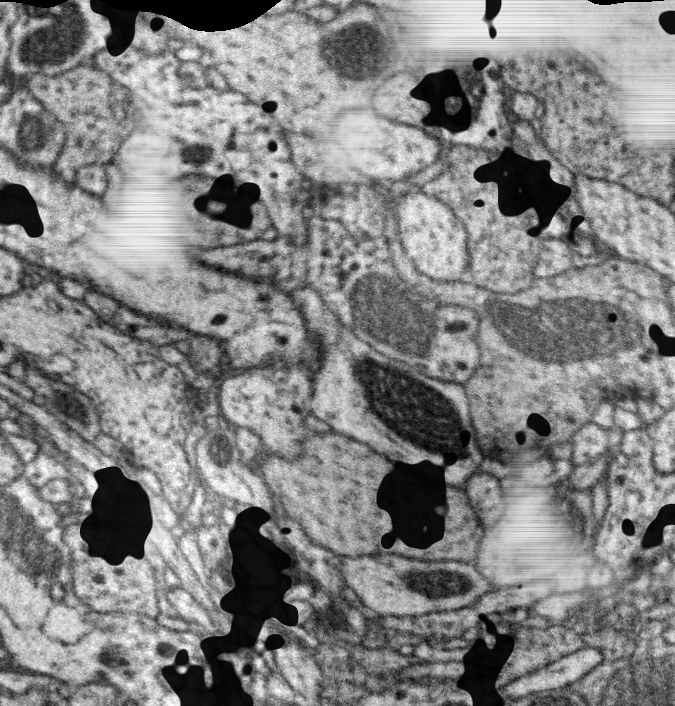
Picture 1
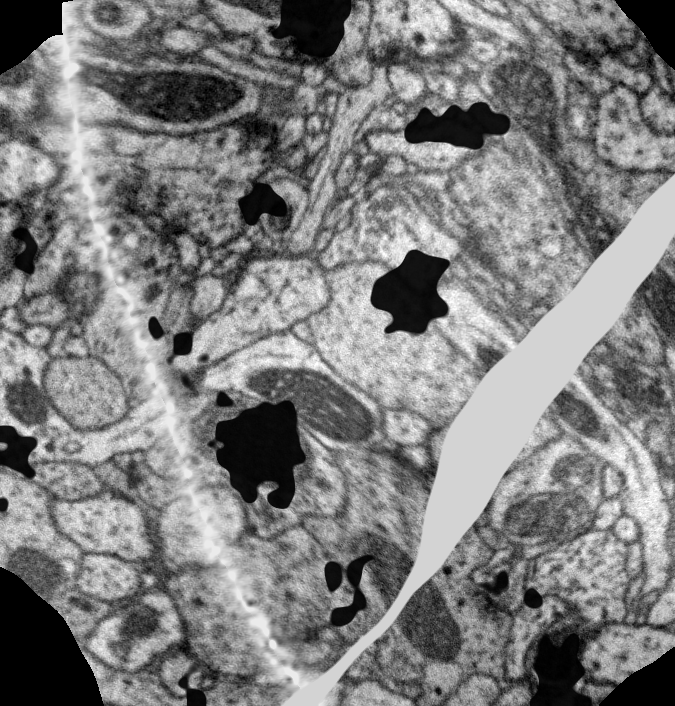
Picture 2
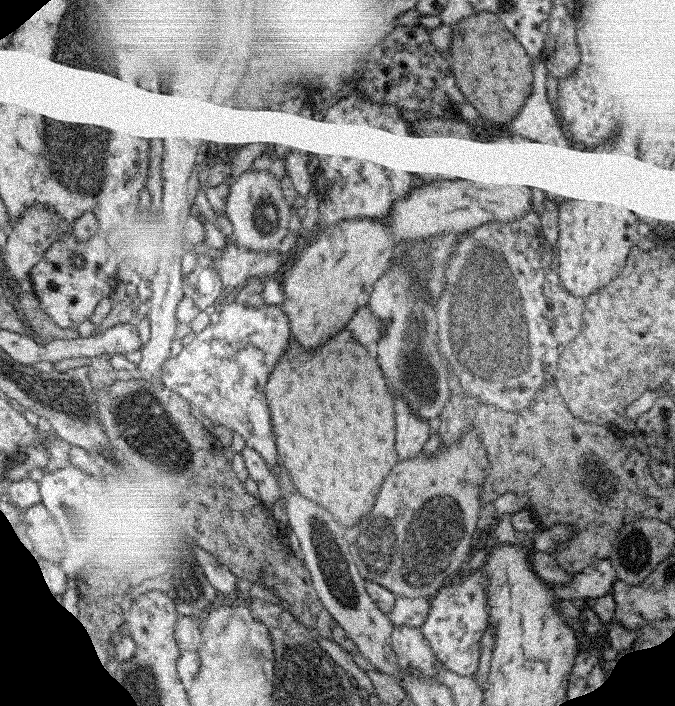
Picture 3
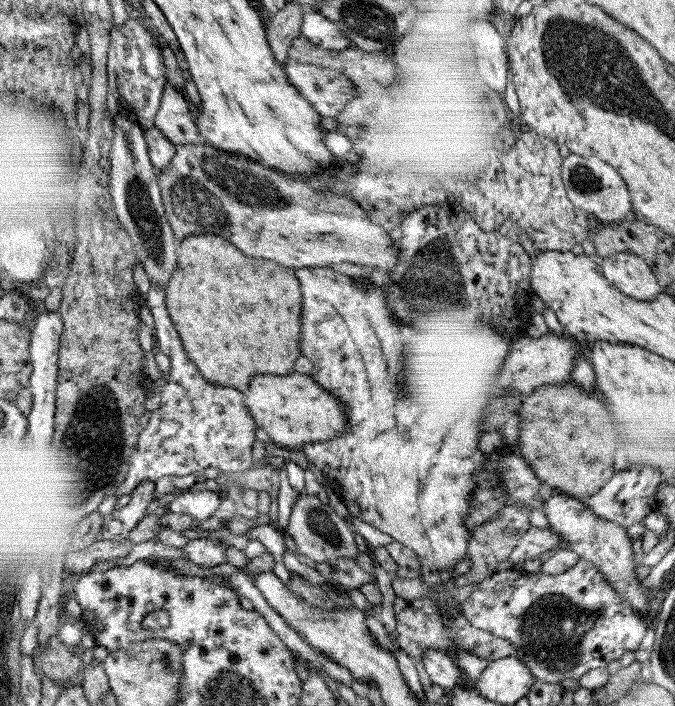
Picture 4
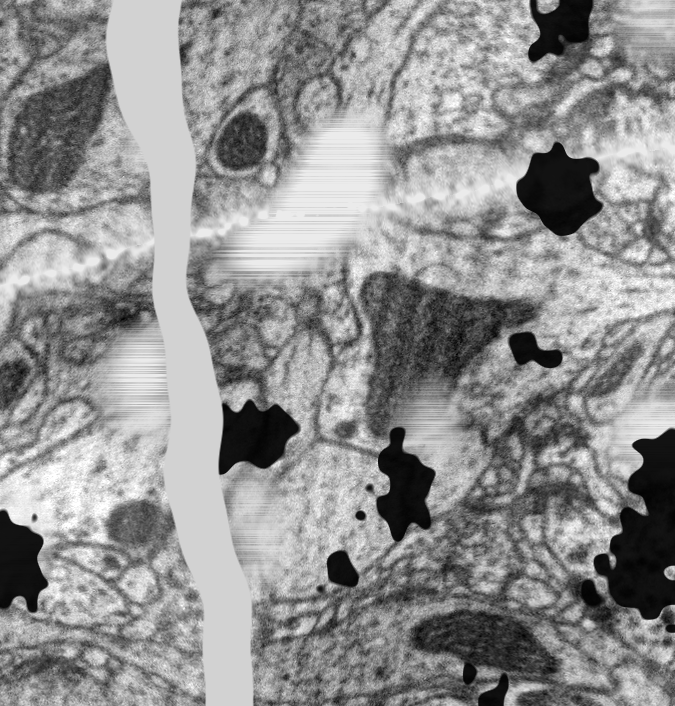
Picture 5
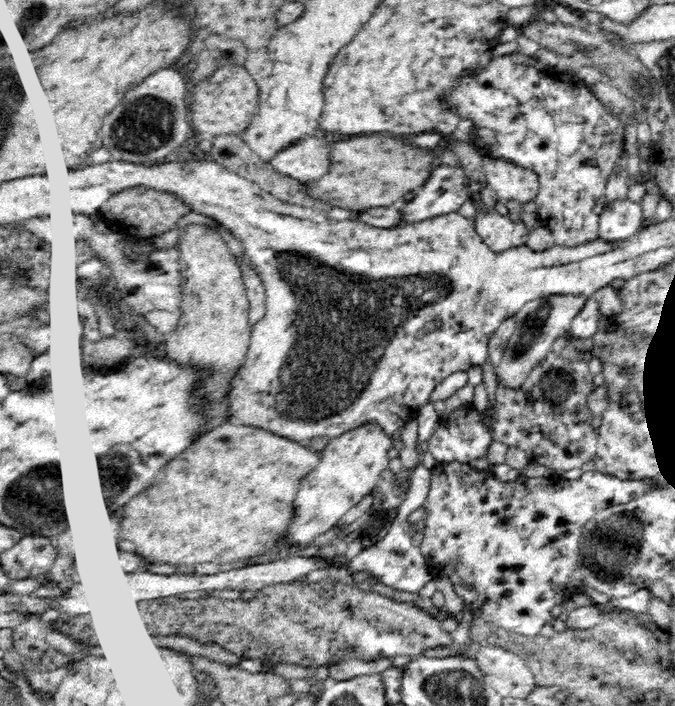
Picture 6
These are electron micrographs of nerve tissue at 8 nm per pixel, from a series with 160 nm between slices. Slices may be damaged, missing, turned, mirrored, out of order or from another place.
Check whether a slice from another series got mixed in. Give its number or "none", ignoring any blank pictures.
none

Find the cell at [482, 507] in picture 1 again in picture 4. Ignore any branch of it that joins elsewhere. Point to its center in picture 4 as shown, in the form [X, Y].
[399, 460]

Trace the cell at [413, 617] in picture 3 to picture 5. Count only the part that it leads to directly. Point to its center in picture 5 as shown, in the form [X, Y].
[107, 564]

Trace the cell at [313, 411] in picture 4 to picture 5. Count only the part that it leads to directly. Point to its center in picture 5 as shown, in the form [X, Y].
[448, 469]

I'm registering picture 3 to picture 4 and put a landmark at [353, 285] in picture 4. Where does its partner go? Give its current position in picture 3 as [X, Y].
[436, 391]

